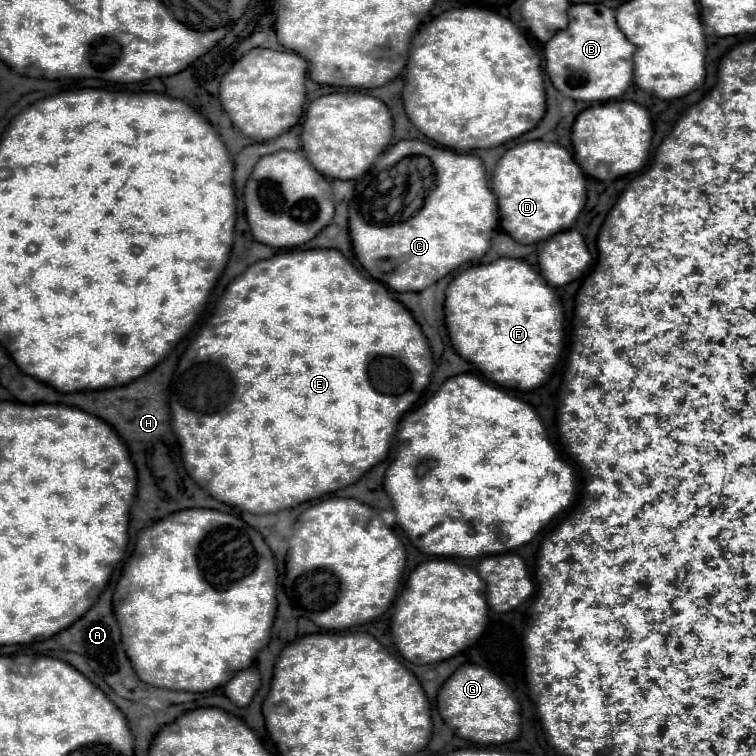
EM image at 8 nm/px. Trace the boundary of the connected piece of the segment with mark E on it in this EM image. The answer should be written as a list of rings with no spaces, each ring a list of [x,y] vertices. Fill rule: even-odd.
[[[336,249],[280,251],[268,260],[252,264],[244,274],[240,274],[228,284],[212,316],[184,352],[182,362],[178,362],[172,382],[172,428],[176,434],[192,432],[178,434],[184,468],[194,478],[194,482],[200,488],[204,488],[212,498],[250,514],[278,512],[320,498],[324,494],[332,494],[340,488],[354,484],[364,472],[368,472],[372,466],[376,466],[388,456],[394,432],[404,412],[408,412],[410,406],[414,406],[420,392],[430,384],[430,372],[432,352],[428,340],[422,334],[422,328],[412,318],[412,314],[388,294],[388,290],[380,282],[362,276],[350,264],[350,260],[344,258]]]

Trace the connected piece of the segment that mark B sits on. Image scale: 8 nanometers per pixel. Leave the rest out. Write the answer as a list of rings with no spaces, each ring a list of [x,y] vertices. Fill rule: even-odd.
[[[570,4],[570,24],[543,47],[546,73],[558,92],[572,100],[606,102],[620,98],[632,82],[634,44],[616,26],[614,10],[604,4]]]

